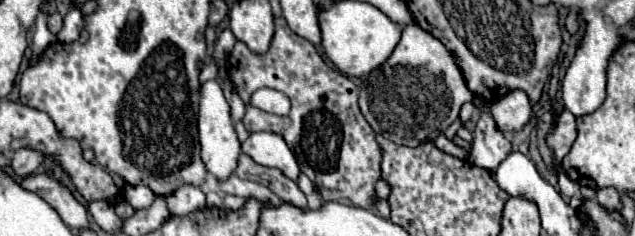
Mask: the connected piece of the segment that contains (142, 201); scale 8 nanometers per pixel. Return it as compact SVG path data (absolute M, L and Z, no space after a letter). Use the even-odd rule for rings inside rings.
M132 184L132 186L126 186L126 202L140 210L140 208L148 208L152 202L154 202L154 192L144 186L144 184Z

